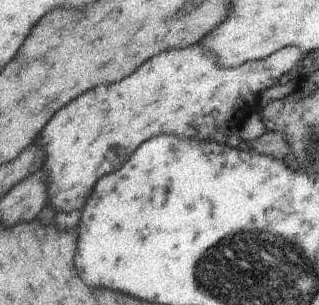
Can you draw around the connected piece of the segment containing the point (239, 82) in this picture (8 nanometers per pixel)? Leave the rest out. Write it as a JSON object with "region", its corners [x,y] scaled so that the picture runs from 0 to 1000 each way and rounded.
{"region":[[[618,141],[586,157],[511,167],[464,193],[429,239],[392,252],[392,266],[329,275],[279,298],[197,351],[129,430],[119,475],[138,495],[132,554],[147,564],[147,675],[166,679],[172,705],[185,695],[223,698],[260,679],[260,652],[276,646],[285,613],[317,574],[354,567],[417,508],[429,475],[505,436],[536,436],[561,449],[605,449],[630,462],[680,462],[712,472],[715,446],[746,443],[771,387],[812,367],[821,298],[862,285],[890,243],[950,200],[944,161],[906,148],[856,180],[818,197],[793,197],[743,223],[693,220],[674,174],[643,148]]]}

